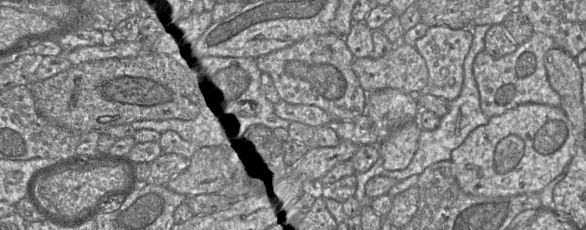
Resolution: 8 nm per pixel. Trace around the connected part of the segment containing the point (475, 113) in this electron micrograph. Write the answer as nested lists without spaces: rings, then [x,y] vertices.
[[[479,25],[470,27],[473,40],[463,65],[464,81],[461,93],[455,100],[450,102],[448,113],[440,119],[440,124],[435,130],[421,131],[417,151],[410,164],[403,170],[389,171],[384,168],[383,160],[379,157],[368,171],[355,174],[357,181],[354,196],[360,205],[360,209],[363,206],[370,205],[370,201],[372,200],[365,193],[365,186],[371,178],[374,176],[386,176],[399,182],[412,175],[420,175],[428,166],[439,161],[450,160],[452,151],[461,146],[474,129],[488,123],[490,118],[482,112],[480,107],[480,93],[474,78],[473,64],[476,56],[480,52],[485,51],[485,35],[491,26],[492,25]]]

